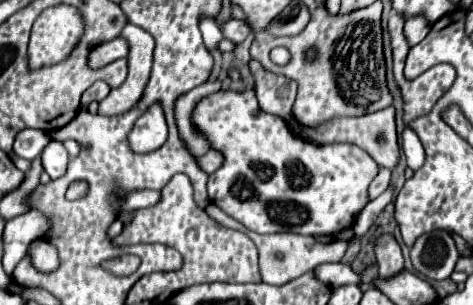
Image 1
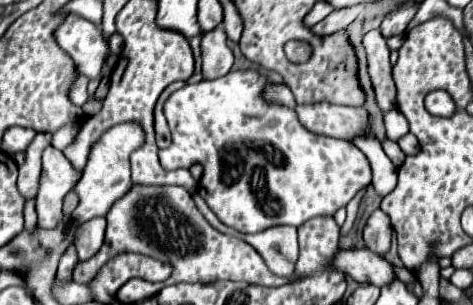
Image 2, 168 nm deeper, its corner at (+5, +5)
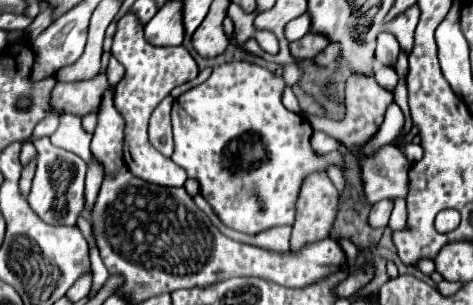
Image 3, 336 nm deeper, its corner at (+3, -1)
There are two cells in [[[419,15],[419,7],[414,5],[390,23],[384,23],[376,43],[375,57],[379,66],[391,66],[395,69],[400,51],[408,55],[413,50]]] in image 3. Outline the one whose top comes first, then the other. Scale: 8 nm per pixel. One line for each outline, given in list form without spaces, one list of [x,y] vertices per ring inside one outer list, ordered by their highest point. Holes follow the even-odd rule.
[[[414,5],[408,8],[406,12],[402,12],[400,16],[397,16],[397,18],[390,21],[390,23],[384,23],[383,30],[393,34],[393,36],[397,38],[399,47],[405,55],[408,55],[408,53],[413,50],[414,34],[419,15],[419,7]]]
[[[387,31],[379,33],[376,43],[375,57],[377,64],[391,66],[395,69],[401,48],[397,42],[397,38]]]

